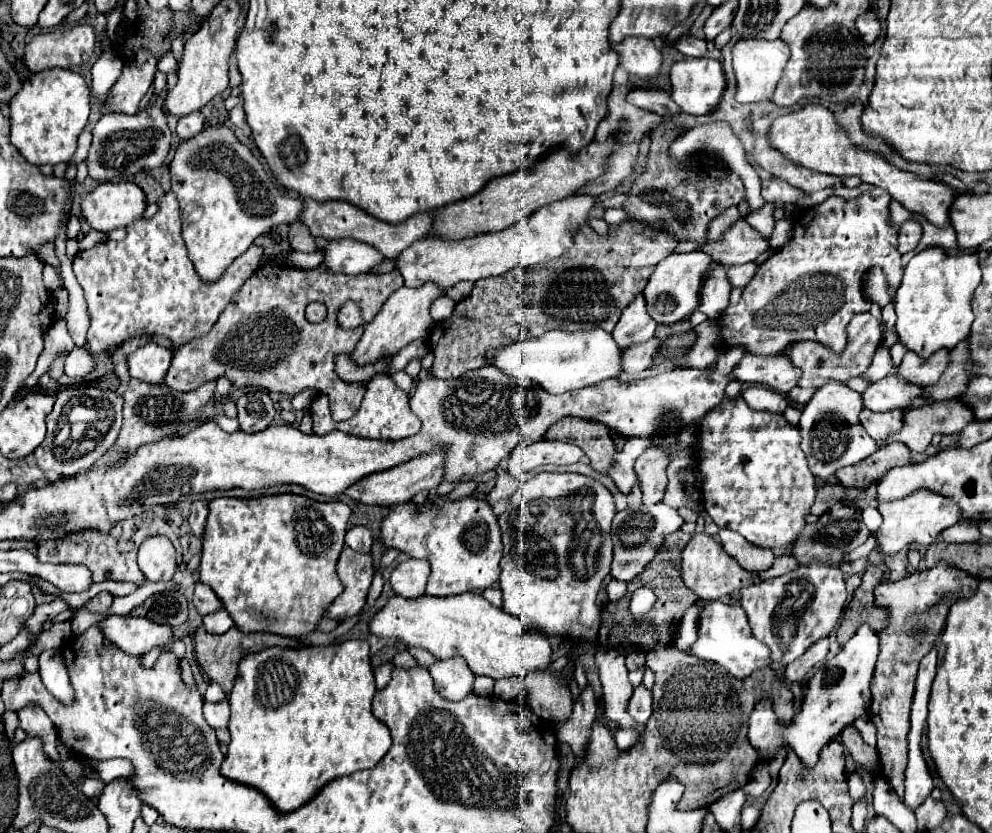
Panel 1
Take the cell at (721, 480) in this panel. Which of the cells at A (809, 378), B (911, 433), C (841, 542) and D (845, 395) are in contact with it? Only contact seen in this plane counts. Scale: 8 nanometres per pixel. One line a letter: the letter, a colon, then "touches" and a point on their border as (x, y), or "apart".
A: apart
B: apart
C: touches (802, 527)
D: touches (806, 456)

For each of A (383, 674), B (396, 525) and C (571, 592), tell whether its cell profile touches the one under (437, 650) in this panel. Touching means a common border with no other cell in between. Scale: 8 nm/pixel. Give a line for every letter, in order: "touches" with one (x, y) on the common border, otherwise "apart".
A: apart
B: touches (453, 595)
C: touches (521, 621)

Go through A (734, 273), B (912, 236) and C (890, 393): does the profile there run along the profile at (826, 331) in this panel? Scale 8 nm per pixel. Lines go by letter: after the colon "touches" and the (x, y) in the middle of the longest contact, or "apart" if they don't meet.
A: touches (753, 276)
B: touches (897, 242)
C: apart

